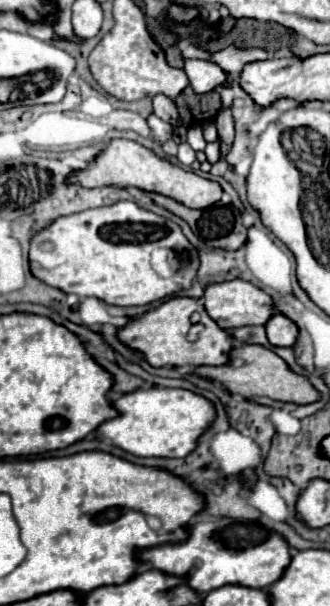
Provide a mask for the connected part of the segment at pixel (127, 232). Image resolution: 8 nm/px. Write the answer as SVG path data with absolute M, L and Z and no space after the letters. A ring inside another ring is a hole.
M118 201L108 207L86 209L66 217L54 219L46 229L38 231L30 239L30 271L42 283L56 287L64 293L74 293L78 297L96 297L108 305L148 305L152 301L172 297L174 293L188 289L196 279L198 271L198 251L188 243L184 233L176 223L164 219L152 211L138 207L132 201ZM154 249L168 249L174 253L174 269L170 277L160 277L150 263Z

